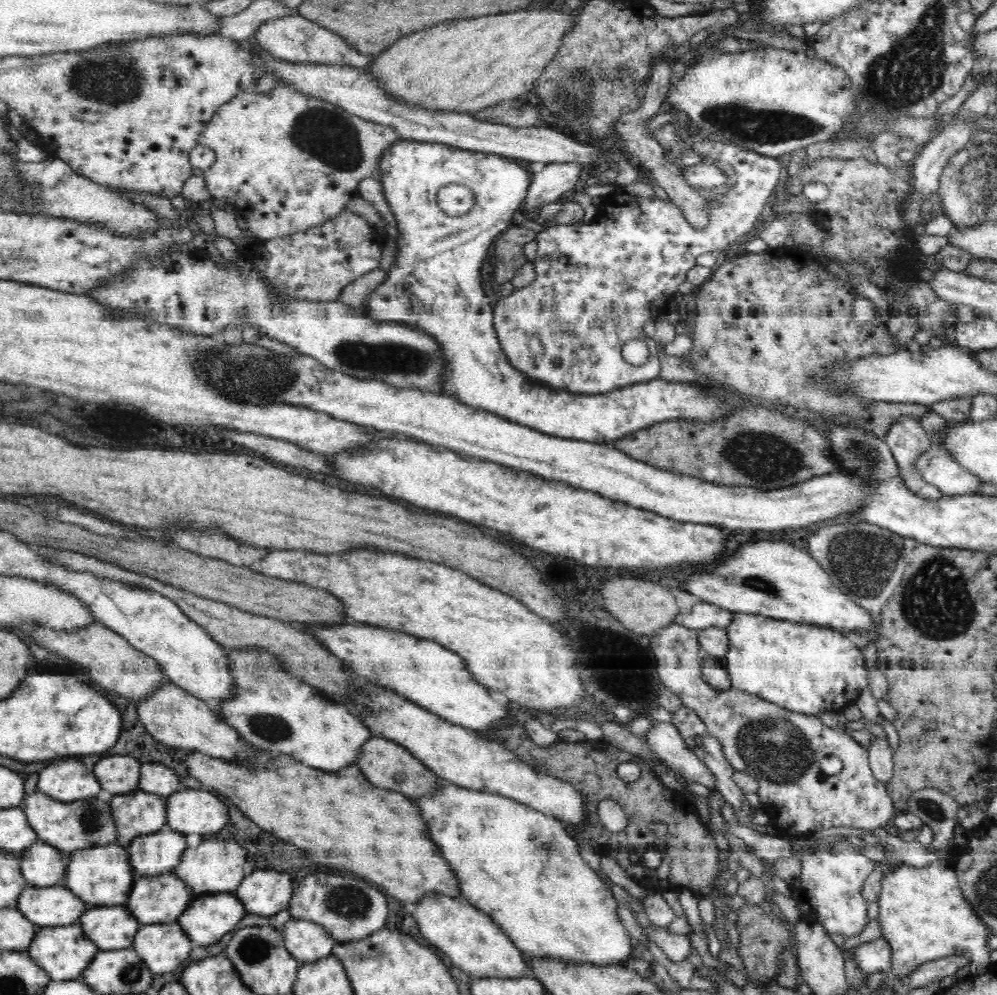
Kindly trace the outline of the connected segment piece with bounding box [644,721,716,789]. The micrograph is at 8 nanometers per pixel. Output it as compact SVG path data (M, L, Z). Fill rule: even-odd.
M656 721L653 727L644 738L655 752L655 756L667 766L671 774L686 782L698 782L708 789L716 787L716 777L706 764L686 747L673 722L665 724Z

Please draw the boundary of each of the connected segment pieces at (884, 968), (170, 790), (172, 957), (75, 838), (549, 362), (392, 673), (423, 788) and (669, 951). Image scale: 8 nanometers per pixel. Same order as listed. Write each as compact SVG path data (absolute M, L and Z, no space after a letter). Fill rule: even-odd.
M884 938L860 943L853 952L855 961L865 974L889 972L892 968L892 951Z
M144 764L137 790L158 795L170 796L180 790L180 776L162 764Z
M154 924L154 926L142 926L134 940L134 950L140 954L140 958L146 962L145 966L150 968L154 974L172 972L176 970L192 952L192 942L184 932L180 932L180 926L174 924Z
M37 790L31 795L25 795L21 802L21 810L25 812L29 827L36 832L38 840L69 854L84 848L116 843L113 816L110 816L107 805L108 798L105 795L64 803Z
M696 142L688 150L698 150L712 160L726 160L738 174L734 188L720 200L720 206L712 204L712 214L706 229L696 229L687 220L685 212L675 202L646 200L632 194L616 194L601 198L597 216L589 224L550 226L537 234L537 255L533 261L536 278L529 285L514 289L511 295L497 302L493 310L496 335L510 363L533 380L543 380L556 388L567 388L574 393L606 393L631 384L643 383L660 377L660 358L655 338L644 333L644 324L666 314L673 303L678 286L686 281L687 273L694 268L694 258L712 250L722 250L730 242L752 230L768 198L774 196L774 186L780 180L780 168L784 162L777 157L758 152L740 150L740 145L722 142ZM630 340L642 340L650 350L646 364L634 366L624 360L622 346Z
M350 620L340 628L312 626L307 634L316 634L317 642L336 655L345 667L350 666L353 676L371 681L392 690L409 702L419 705L450 724L458 724L478 732L491 732L506 720L506 702L473 679L464 659L444 646L411 633L400 632L384 625L360 626Z
M373 736L371 740L366 741L361 746L355 764L360 767L369 783L378 788L399 792L411 800L433 791L437 787L437 782L443 781L438 775L432 774L428 767L424 766L420 760L413 758L412 754L409 754L400 745L382 739L380 736Z
M653 925L651 929L645 928L651 942L659 946L668 959L674 963L681 963L695 953L692 942L686 934L670 933L668 927Z

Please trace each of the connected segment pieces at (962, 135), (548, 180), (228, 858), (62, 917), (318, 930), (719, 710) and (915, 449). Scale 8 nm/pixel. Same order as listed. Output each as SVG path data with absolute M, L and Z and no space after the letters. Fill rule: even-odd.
M968 123L948 126L936 139L932 140L927 147L920 150L920 154L913 160L913 175L915 182L912 188L922 194L924 201L938 190L938 178L942 169L946 166L949 158L959 150L962 150L968 140L972 138Z
M557 161L550 164L532 163L533 179L527 190L527 196L518 213L518 219L544 209L549 203L572 190L582 174L584 163L580 161Z
M206 840L196 848L186 848L181 856L180 864L175 866L176 876L181 882L188 884L192 892L230 892L234 894L244 880L244 864L246 864L246 850L234 840Z
M28 886L20 893L17 908L39 929L74 924L80 918L80 912L86 912L86 904L78 896L72 896L72 891L65 886Z
M290 919L281 934L288 952L303 964L329 957L338 944L324 927L302 919Z
M672 622L672 626L668 626L668 628L664 628L664 630L656 630L656 636L654 636L654 640L652 640L652 652L654 652L656 660L658 660L658 674L660 676L660 681L681 699L682 706L686 705L688 708L695 710L696 715L698 715L698 717L704 722L704 725L708 727L710 735L714 736L721 745L725 760L732 765L733 770L749 774L752 778L756 779L757 794L759 795L759 798L762 798L764 806L770 810L770 818L774 818L774 824L772 824L772 826L778 826L778 828L780 828L780 830L778 830L778 837L780 840L784 840L784 838L788 837L810 838L810 836L816 831L824 831L825 829L834 827L849 827L872 832L872 830L876 828L883 828L890 818L894 818L895 801L891 799L891 795L887 791L886 785L878 780L871 771L868 751L864 749L864 746L853 740L849 730L841 726L828 728L828 726L825 726L822 723L822 720L815 715L791 712L780 707L778 704L770 703L737 689L718 691L716 688L713 688L710 684L707 684L701 676L701 663L703 656L699 651L698 631L694 629L688 630L688 627L685 627L684 625ZM831 756L838 757L843 763L843 768L839 774L829 776L820 770L819 762L823 758Z
M902 416L885 435L885 443L891 448L896 462L900 465L900 472L912 492L922 497L937 499L945 494L932 484L924 481L920 473L915 471L915 462L934 447L926 431L915 418Z

